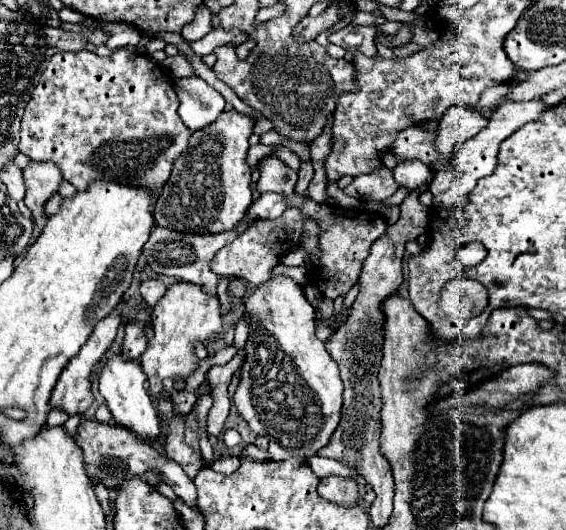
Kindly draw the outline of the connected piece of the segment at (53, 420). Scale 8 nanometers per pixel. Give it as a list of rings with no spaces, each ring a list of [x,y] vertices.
[[[51,408],[46,423],[48,427],[55,427],[63,425],[68,420],[68,418],[69,415],[65,411]]]

